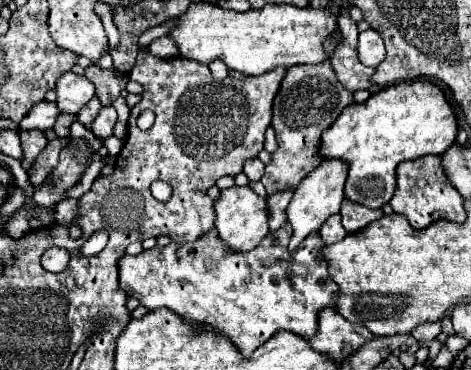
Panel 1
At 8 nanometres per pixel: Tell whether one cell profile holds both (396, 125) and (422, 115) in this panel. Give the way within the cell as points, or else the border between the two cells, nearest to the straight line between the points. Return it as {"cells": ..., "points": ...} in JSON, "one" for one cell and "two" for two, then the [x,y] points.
{"cells":"one","points":[[409,121]]}

